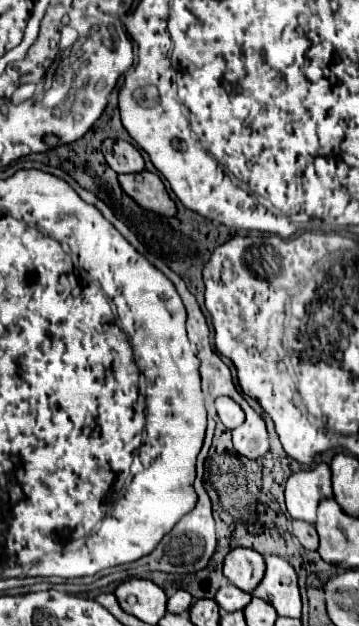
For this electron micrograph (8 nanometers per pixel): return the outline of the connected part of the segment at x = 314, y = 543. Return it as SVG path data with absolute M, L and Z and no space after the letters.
M295 520L293 522L293 534L295 538L301 542L301 546L305 550L317 550L319 548L319 536L317 536L317 530L313 524L307 524L307 522L301 522L301 520Z

